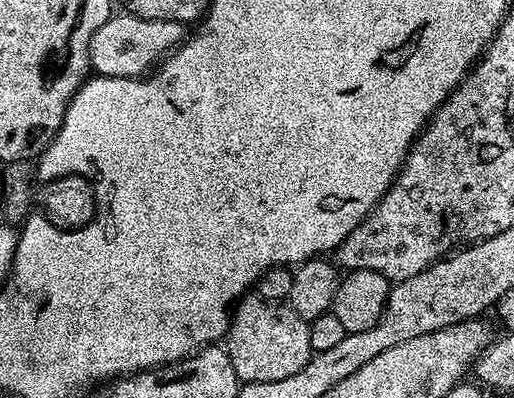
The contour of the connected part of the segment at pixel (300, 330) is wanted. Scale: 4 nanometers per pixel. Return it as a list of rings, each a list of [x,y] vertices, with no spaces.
[[[246,296],[237,303],[229,320],[229,332],[223,339],[231,368],[235,368],[241,382],[258,382],[259,380],[283,380],[286,376],[295,376],[303,364],[313,354],[309,323],[300,318],[288,304],[266,302],[263,298]]]

